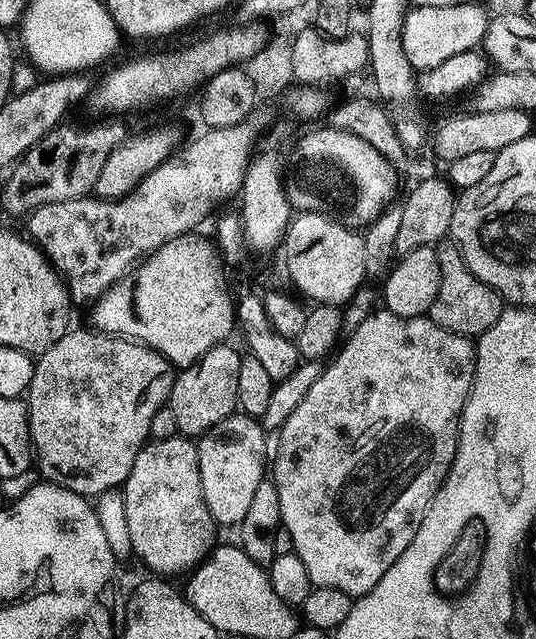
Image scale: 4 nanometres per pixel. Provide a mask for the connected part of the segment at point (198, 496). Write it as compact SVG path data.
M177 434L145 444L122 491L132 551L152 571L149 573L172 578L168 576L191 573L207 560L217 543L218 525L202 494L198 450L191 439Z

